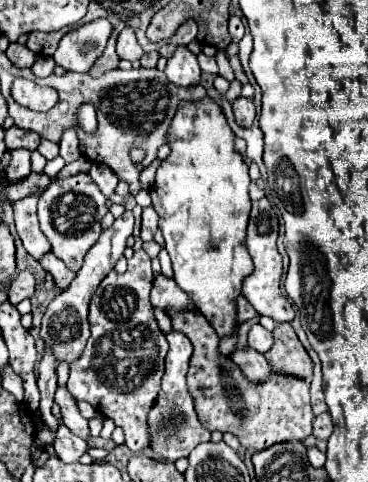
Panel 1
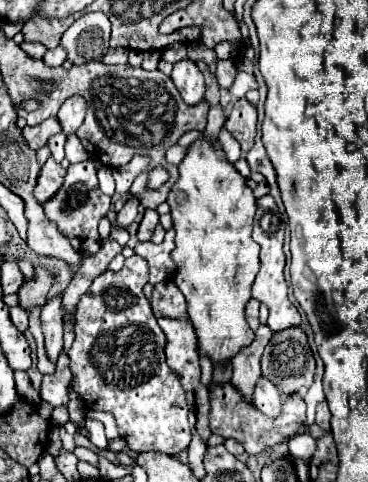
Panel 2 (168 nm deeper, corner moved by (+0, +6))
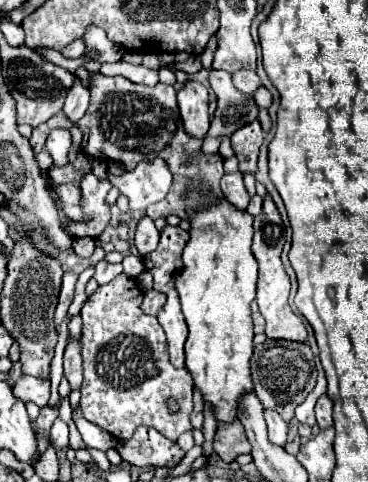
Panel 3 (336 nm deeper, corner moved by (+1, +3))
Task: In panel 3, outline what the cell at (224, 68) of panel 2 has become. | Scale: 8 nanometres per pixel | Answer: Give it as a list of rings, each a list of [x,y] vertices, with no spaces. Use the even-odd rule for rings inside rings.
[[[238,70],[238,72],[234,72],[232,74],[232,82],[244,94],[252,94],[262,84],[254,70]]]

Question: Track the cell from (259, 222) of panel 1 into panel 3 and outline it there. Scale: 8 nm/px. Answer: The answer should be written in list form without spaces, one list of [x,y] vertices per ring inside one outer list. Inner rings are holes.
[[[264,198],[262,212],[254,218],[254,242],[252,242],[252,252],[260,264],[260,274],[258,274],[258,294],[256,302],[260,306],[260,312],[266,320],[266,336],[276,338],[276,340],[296,340],[296,342],[306,342],[306,328],[302,320],[292,312],[288,304],[288,294],[290,294],[290,280],[286,276],[284,266],[282,266],[282,246],[284,246],[284,224],[280,218],[278,208],[274,206],[272,198]]]

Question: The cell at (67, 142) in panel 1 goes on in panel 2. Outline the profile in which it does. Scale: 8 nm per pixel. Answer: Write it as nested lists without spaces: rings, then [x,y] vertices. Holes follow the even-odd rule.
[[[73,95],[61,105],[57,119],[67,135],[75,133],[81,127],[83,119],[85,119],[85,109],[87,109],[87,105],[85,105],[85,99],[81,95]]]

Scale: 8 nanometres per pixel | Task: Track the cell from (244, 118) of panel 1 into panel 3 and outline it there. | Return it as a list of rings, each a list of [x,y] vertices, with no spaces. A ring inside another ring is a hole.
[[[252,120],[238,128],[232,134],[232,148],[236,152],[236,158],[240,162],[240,172],[256,172],[256,160],[258,160],[258,150],[264,142],[264,132],[260,128],[260,122]]]

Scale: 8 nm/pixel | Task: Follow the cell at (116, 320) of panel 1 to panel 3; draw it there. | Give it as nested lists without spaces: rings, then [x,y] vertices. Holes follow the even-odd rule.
[[[122,272],[112,282],[98,286],[82,306],[80,350],[84,384],[80,388],[80,408],[86,420],[98,424],[118,440],[128,440],[134,430],[144,424],[176,442],[180,434],[192,430],[190,412],[194,382],[188,370],[172,368],[164,330],[154,316],[140,310],[142,300],[144,294],[138,282]],[[170,398],[178,402],[178,412],[170,412]]]

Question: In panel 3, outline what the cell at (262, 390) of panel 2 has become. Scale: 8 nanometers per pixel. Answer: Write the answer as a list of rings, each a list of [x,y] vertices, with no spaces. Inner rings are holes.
[[[264,410],[264,418],[268,424],[268,436],[274,444],[284,446],[286,444],[286,432],[288,432],[288,424],[280,418],[280,414],[272,412],[272,410]]]

